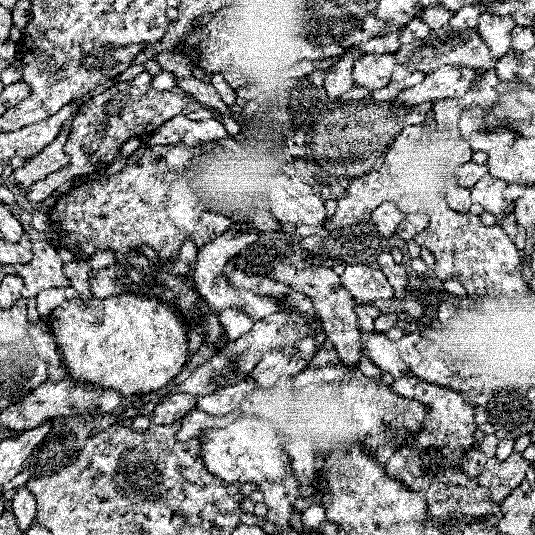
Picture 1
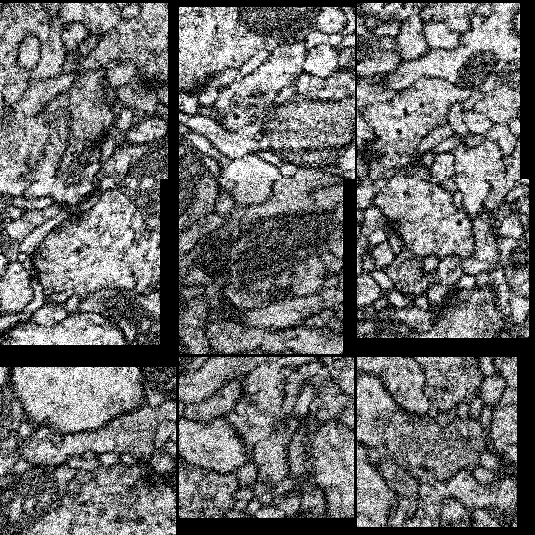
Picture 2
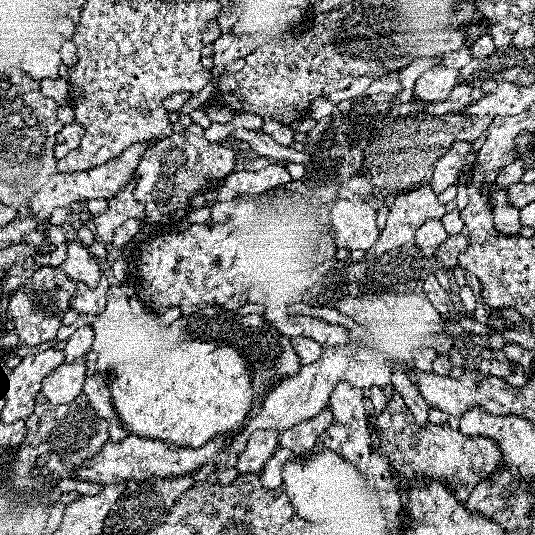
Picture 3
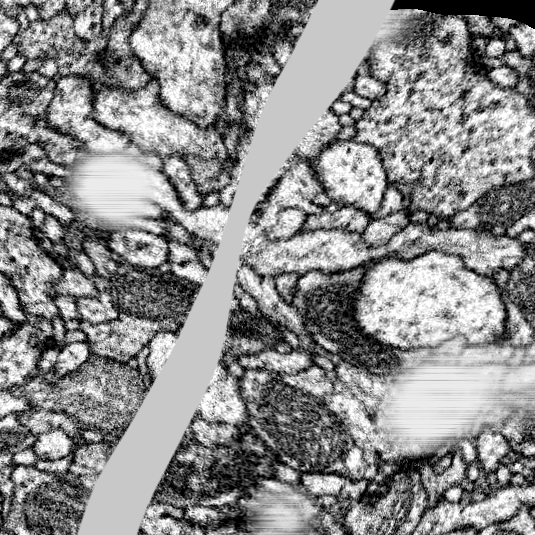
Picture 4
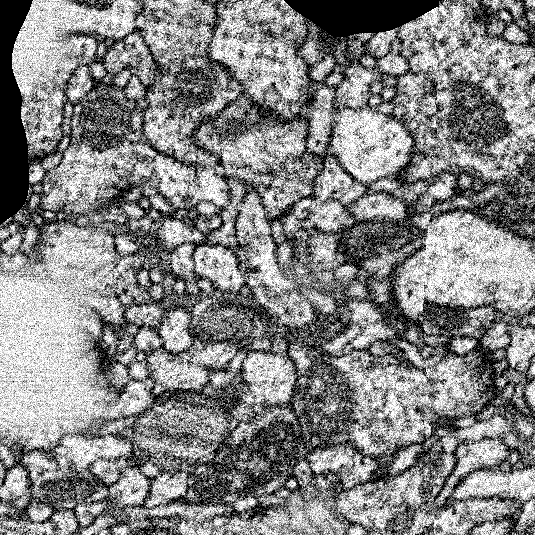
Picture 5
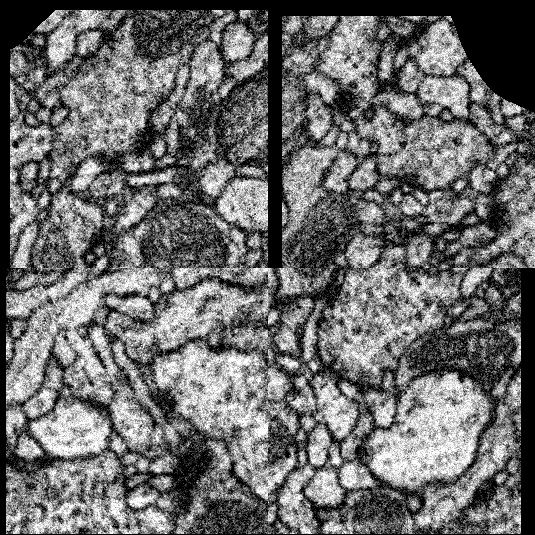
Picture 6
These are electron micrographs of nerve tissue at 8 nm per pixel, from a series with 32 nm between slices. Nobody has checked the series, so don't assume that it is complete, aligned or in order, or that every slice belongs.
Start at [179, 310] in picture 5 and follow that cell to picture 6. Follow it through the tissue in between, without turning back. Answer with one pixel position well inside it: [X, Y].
[343, 166]

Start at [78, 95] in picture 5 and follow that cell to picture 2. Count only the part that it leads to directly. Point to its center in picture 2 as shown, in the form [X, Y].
[491, 393]

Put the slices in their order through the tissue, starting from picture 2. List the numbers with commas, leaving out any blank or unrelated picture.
2, 6, 4, 3, 1, 5

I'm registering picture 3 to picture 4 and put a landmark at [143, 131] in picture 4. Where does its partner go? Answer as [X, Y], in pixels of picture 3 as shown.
[455, 444]

